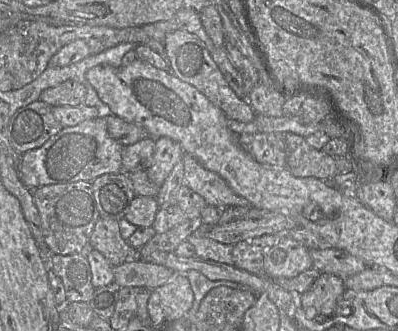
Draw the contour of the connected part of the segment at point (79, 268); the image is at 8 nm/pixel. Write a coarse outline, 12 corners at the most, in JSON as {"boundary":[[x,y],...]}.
{"boundary":[[52,254],[67,303],[89,303],[95,288],[80,254]]}

